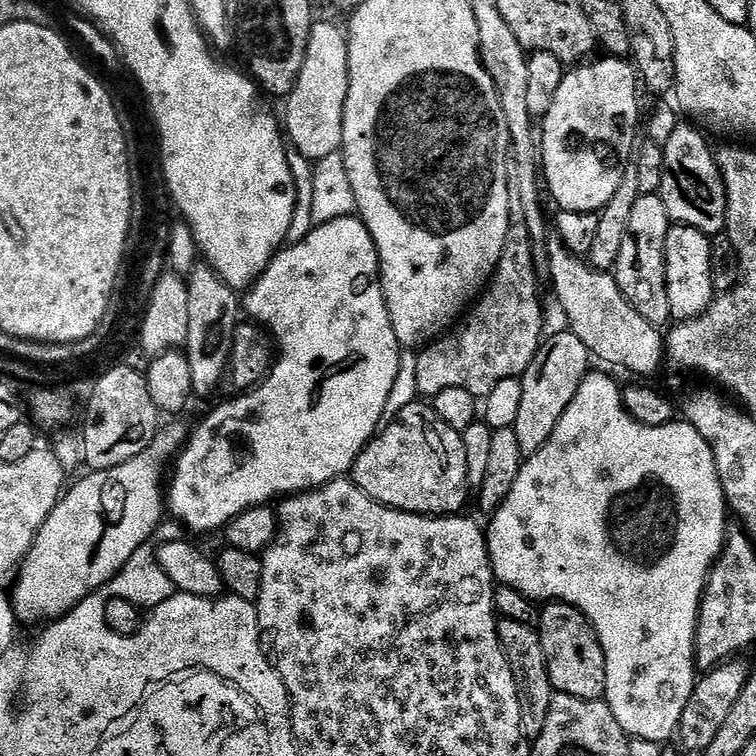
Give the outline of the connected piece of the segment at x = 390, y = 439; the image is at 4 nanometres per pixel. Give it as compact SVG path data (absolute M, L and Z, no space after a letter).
M415 402L406 405L396 417L387 421L387 423L377 431L376 435L372 437L372 441L361 450L358 458L352 464L350 479L352 483L357 484L371 500L379 504L384 504L388 508L395 508L398 512L413 512L416 516L454 516L463 509L460 507L467 502L468 495L470 495L468 479L466 478L466 446L464 445L464 437L461 433L455 432L452 428L448 428L446 422L442 422L442 418L438 418L436 411L427 403L421 403L424 402Z

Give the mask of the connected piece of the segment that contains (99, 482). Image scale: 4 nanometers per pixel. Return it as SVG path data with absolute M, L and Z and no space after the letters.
M168 424L165 428L163 425L150 446L146 446L146 450L138 454L138 458L130 458L130 462L122 462L122 466L114 466L105 472L89 471L88 476L82 477L73 488L71 485L61 495L54 510L38 530L30 550L24 555L24 563L18 569L10 592L12 607L15 608L17 621L21 625L36 624L39 620L59 620L92 592L110 583L130 562L135 551L151 541L153 532L166 516L166 492L162 487L166 480L166 469L173 457L184 447L189 435L189 425Z

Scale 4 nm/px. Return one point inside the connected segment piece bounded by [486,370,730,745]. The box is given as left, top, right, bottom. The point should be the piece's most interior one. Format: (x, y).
(623, 521)

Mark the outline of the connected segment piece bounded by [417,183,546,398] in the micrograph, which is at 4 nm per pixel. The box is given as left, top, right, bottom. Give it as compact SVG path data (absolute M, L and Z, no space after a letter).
M511 183L508 193L510 226L506 246L491 280L462 322L417 355L417 390L421 397L434 398L442 390L451 388L466 390L477 398L488 396L498 382L523 377L545 339L544 308L532 277L532 260L528 255L534 248L528 239L528 227L524 225L522 198L518 198L518 186Z

